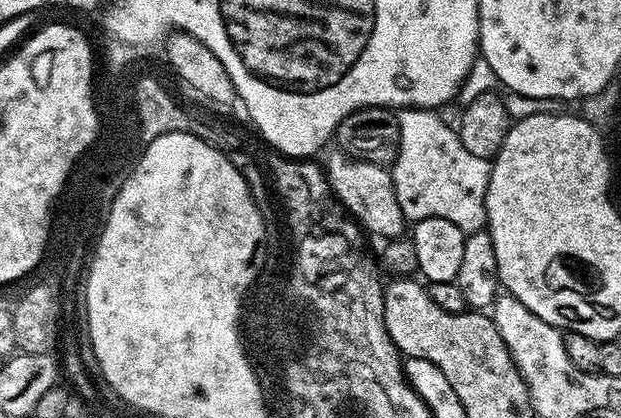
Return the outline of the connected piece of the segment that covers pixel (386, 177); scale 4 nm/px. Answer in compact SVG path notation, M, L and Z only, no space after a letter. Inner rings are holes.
M334 151L324 168L340 205L369 233L369 231L389 239L401 236L406 226L406 218L398 203L398 197L393 186L392 174L385 167L361 159L353 159L341 151Z

